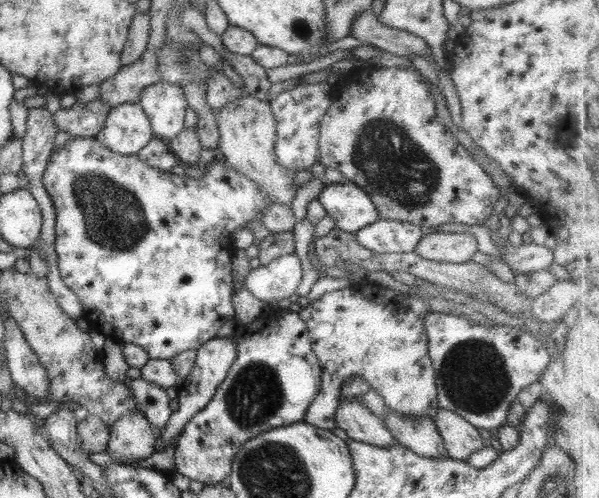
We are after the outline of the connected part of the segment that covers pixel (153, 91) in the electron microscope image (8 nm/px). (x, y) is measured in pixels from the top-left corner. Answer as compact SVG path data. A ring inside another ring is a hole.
M163 81L150 85L141 91L138 104L149 117L155 138L168 142L171 138L179 135L183 129L186 129L183 126L183 121L185 121L188 103L181 86Z

